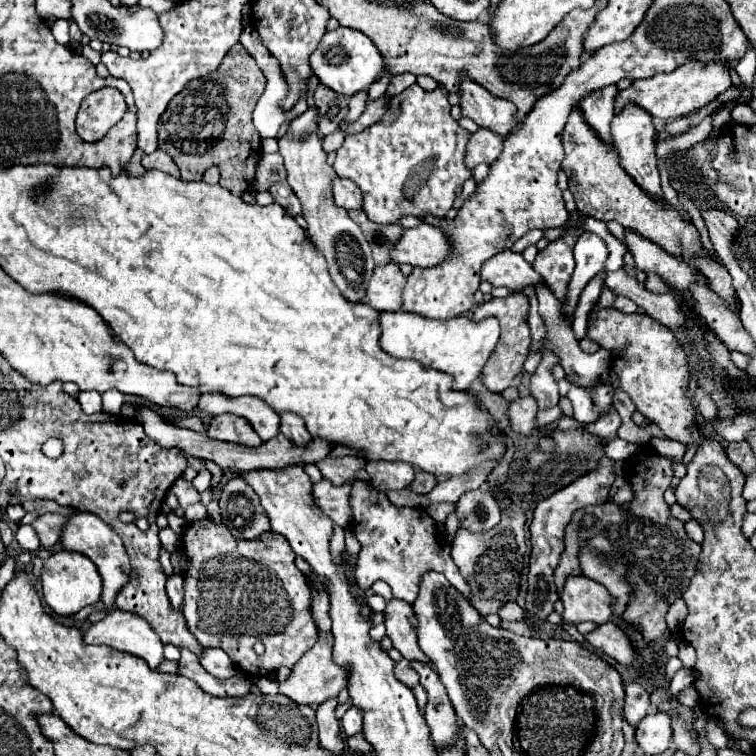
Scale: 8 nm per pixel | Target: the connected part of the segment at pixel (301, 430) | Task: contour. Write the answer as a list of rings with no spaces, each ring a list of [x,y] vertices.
[[[280,413],[280,431],[286,437],[292,437],[292,441],[296,441],[296,445],[306,445],[312,437],[302,421],[302,417],[296,417],[294,413]]]

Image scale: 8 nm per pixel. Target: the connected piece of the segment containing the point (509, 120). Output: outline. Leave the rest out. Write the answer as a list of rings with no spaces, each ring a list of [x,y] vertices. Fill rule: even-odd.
[[[464,75],[460,81],[460,109],[462,115],[500,135],[516,129],[516,107],[506,99],[494,97],[488,89],[472,81],[468,75]]]

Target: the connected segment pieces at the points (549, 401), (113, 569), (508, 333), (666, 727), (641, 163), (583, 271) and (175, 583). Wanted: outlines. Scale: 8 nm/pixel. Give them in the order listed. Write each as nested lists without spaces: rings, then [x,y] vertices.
[[[546,353],[540,367],[532,375],[532,397],[538,401],[540,409],[554,407],[558,403],[558,385],[556,379],[552,377],[550,369],[558,363],[558,357],[554,353]]]
[[[74,509],[68,515],[68,521],[66,521],[64,529],[60,531],[60,543],[62,543],[64,549],[78,551],[78,553],[92,559],[92,563],[98,567],[98,571],[102,575],[102,581],[104,581],[102,601],[106,603],[106,609],[114,607],[116,593],[120,591],[122,585],[126,585],[128,573],[130,573],[130,559],[128,559],[128,555],[124,551],[124,545],[122,545],[120,537],[116,533],[112,533],[112,529],[104,521],[100,521],[100,517]]]
[[[512,293],[504,299],[492,299],[488,303],[482,303],[472,315],[474,321],[480,321],[480,319],[486,319],[486,317],[494,315],[494,317],[498,317],[500,329],[502,329],[500,341],[498,341],[490,361],[484,367],[484,385],[490,391],[502,393],[508,387],[518,387],[520,381],[522,381],[522,373],[524,373],[522,365],[524,365],[528,353],[532,351],[530,349],[532,347],[532,335],[530,335],[530,323],[528,323],[528,309],[530,309],[528,297],[522,295],[522,293]]]
[[[668,713],[646,715],[636,725],[636,743],[646,755],[660,755],[670,747],[672,741],[672,721]]]
[[[624,105],[624,109],[620,113],[616,113],[610,121],[610,133],[612,133],[612,141],[614,147],[620,155],[620,165],[632,175],[632,179],[652,197],[662,197],[662,189],[660,189],[660,177],[658,177],[658,159],[656,159],[656,141],[654,141],[654,125],[652,125],[652,117],[640,109],[638,105]]]
[[[582,233],[576,241],[574,247],[574,255],[576,255],[576,269],[572,275],[572,281],[568,285],[568,303],[564,305],[564,315],[570,317],[570,313],[574,311],[578,297],[582,293],[582,289],[586,287],[586,283],[604,269],[604,261],[608,257],[608,249],[606,243],[596,237],[594,233]]]
[[[176,573],[172,577],[168,577],[168,583],[166,583],[168,599],[170,599],[172,607],[178,611],[182,611],[182,603],[184,603],[184,587],[182,585],[184,585],[184,577],[180,577]]]

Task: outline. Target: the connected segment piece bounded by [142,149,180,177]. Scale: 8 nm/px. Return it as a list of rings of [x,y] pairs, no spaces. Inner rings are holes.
[[[160,149],[154,151],[154,153],[150,153],[150,155],[144,155],[142,165],[144,165],[146,169],[160,169],[160,171],[172,175],[172,177],[180,177],[180,171],[178,171],[176,163],[170,159],[170,155],[166,155],[166,153],[160,151]]]

